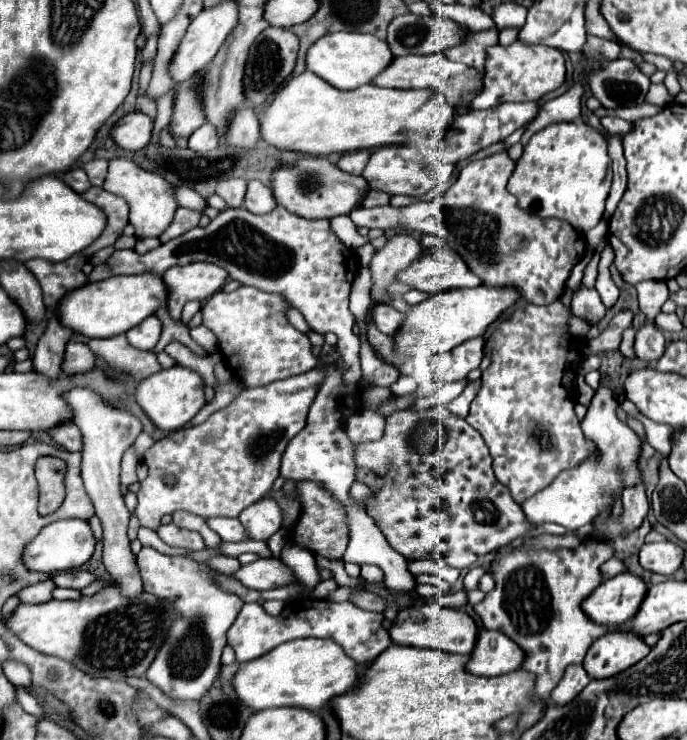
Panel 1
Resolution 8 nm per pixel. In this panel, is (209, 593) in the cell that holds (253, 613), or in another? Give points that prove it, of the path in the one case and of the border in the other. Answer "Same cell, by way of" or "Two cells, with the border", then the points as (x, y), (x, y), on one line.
Two cells, with the border (227, 645), (227, 632), (229, 631), (229, 628), (233, 625), (233, 622), (237, 619), (239, 612), (242, 610), (242, 607), (244, 606), (244, 603)

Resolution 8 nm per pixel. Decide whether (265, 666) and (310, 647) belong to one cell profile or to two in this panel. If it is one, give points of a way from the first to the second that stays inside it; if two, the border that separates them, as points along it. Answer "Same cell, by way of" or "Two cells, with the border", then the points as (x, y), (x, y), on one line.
Same cell, by way of (289, 664)

